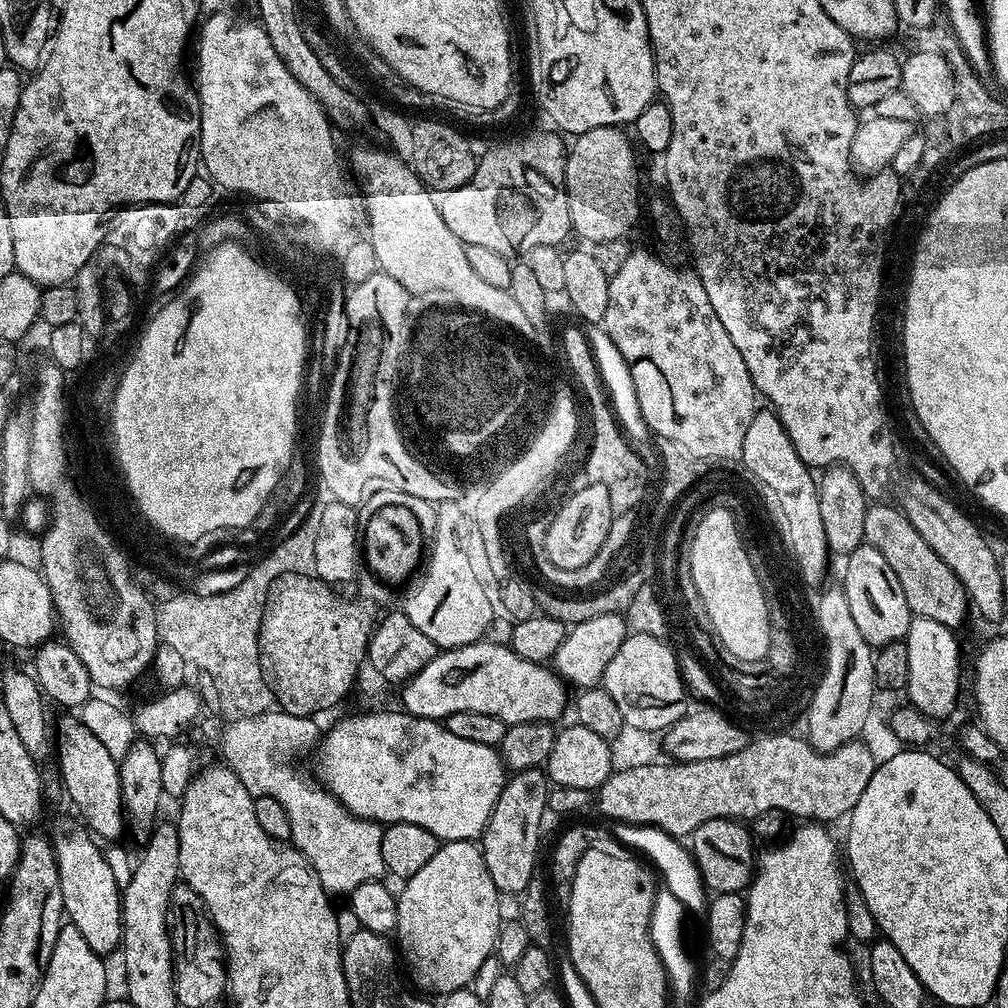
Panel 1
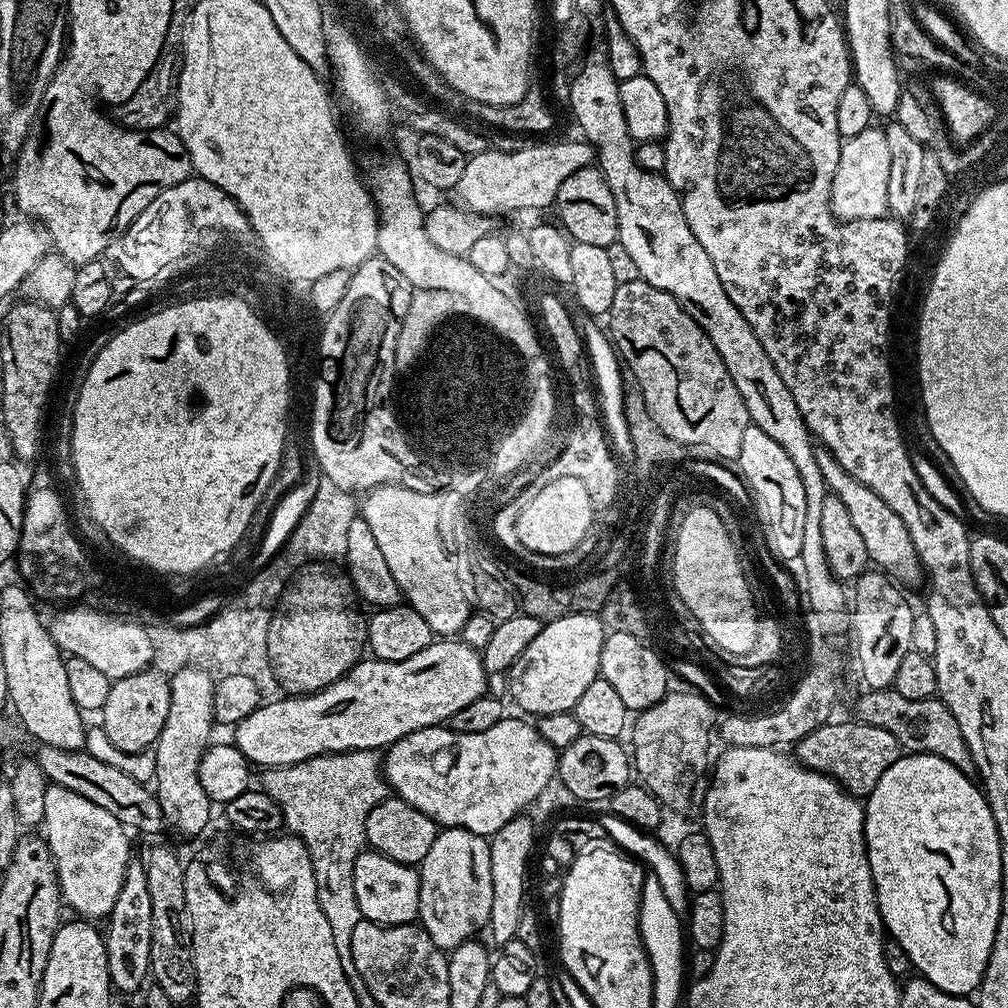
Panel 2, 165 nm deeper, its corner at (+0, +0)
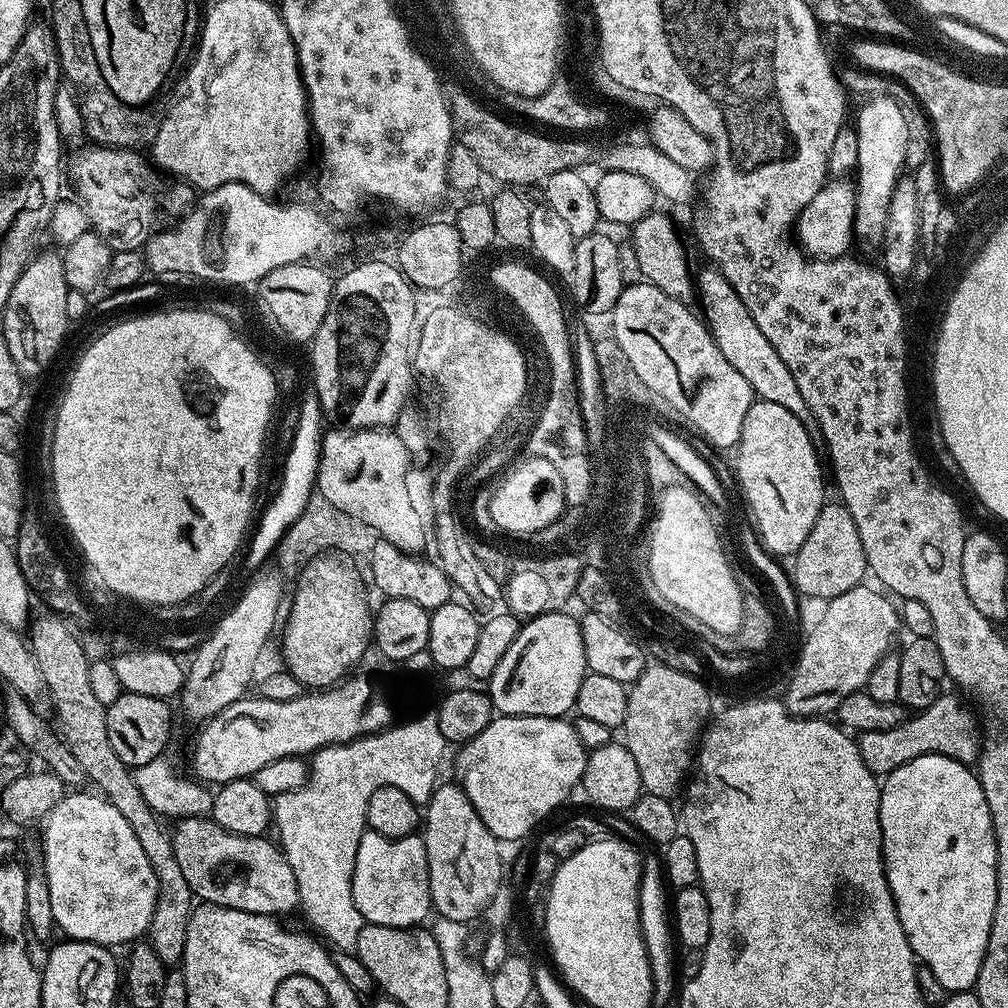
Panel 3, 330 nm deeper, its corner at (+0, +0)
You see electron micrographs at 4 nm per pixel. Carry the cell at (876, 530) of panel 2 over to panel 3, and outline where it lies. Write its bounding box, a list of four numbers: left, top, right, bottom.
[694,267,812,425]

